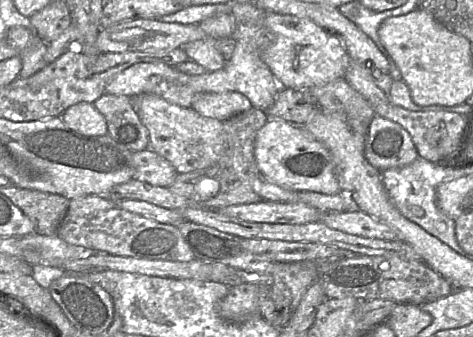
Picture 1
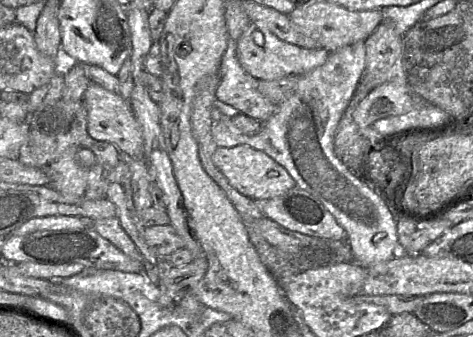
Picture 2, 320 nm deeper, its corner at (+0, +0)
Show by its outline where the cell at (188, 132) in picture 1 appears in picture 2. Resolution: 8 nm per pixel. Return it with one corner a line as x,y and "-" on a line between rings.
95,83
88,85
83,96
87,107
89,135
95,140
115,145
131,159
146,159
142,130
131,104
124,100
119,93
113,93

